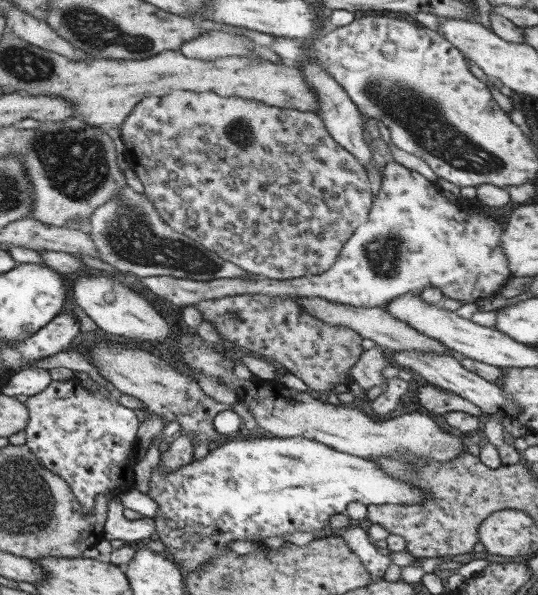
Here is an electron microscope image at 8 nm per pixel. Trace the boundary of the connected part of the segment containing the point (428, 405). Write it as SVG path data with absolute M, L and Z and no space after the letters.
M430 384L418 387L418 404L424 408L426 413L434 419L441 420L446 412L466 412L482 422L488 419L488 415L483 414L472 402L454 394L453 392L435 387Z

